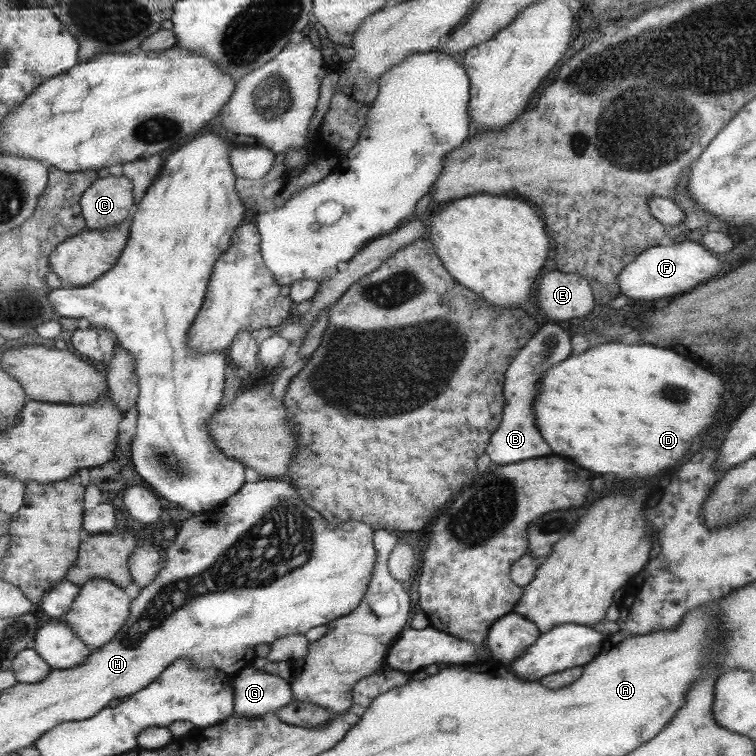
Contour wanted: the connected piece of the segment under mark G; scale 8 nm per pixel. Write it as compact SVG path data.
M249 664L233 676L234 715L245 718L257 718L267 712L276 712L284 705L289 705L292 699L290 683L278 676L271 676L262 670L257 670Z

